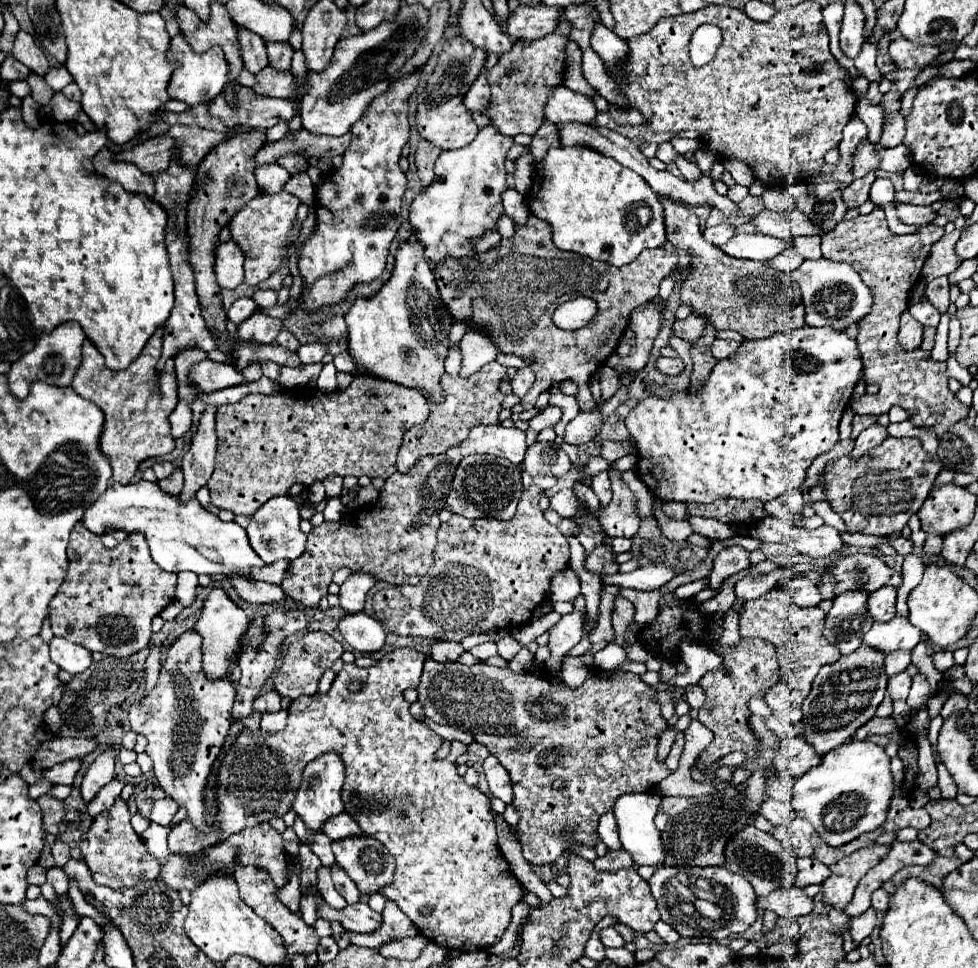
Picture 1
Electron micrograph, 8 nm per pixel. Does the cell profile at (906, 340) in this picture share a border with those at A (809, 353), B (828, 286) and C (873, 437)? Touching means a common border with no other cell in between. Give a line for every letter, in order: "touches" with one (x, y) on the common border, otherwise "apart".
A: apart
B: apart
C: apart

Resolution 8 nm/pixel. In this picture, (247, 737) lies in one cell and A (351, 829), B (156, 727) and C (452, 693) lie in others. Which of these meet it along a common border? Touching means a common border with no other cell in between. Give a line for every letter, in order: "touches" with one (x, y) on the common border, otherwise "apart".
A: touches (355, 822)
B: touches (199, 829)
C: touches (421, 673)

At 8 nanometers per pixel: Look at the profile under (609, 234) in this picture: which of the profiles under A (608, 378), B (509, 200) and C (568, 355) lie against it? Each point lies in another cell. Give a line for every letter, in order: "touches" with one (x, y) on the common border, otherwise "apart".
A: apart
B: touches (527, 205)
C: touches (589, 257)

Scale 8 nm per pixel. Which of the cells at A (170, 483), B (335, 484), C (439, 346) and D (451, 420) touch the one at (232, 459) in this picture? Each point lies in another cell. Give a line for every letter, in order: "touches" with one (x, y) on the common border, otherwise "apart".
A: apart
B: touches (333, 475)
C: touches (395, 384)
D: touches (406, 432)

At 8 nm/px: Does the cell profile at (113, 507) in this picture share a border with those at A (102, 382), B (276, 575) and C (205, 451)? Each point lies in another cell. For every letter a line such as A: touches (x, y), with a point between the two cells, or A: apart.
A: touches (120, 483)
B: touches (254, 568)
C: touches (184, 501)

